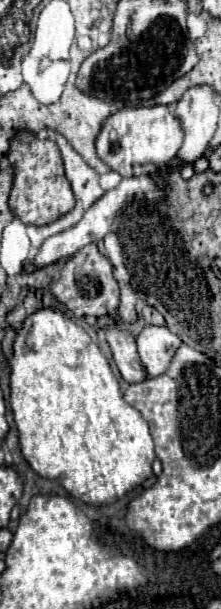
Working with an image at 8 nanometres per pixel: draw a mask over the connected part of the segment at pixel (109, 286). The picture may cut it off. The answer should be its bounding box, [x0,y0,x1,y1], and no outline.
[51,244,119,318]

